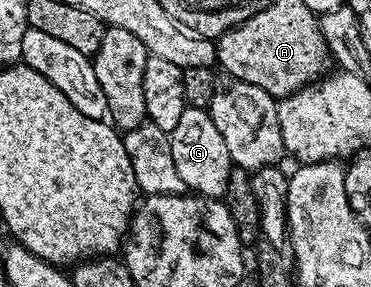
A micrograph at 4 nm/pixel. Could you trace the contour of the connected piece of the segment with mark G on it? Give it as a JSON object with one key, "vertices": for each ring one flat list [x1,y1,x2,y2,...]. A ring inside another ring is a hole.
{"vertices":[[186,107,183,118,179,118,175,130,169,133,169,141,171,158,175,158,175,170,179,170,179,178,183,178,186,189,199,196,224,197,229,172,235,165,227,154,227,142,223,134,219,134,215,122,211,122,208,111]]}

